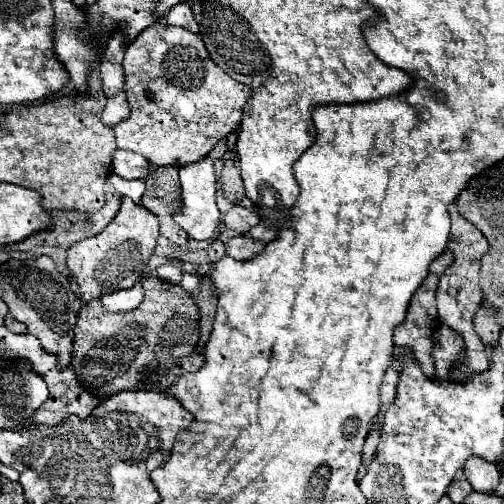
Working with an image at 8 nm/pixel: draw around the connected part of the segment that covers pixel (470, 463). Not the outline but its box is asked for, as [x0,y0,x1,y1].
[463,455,501,495]

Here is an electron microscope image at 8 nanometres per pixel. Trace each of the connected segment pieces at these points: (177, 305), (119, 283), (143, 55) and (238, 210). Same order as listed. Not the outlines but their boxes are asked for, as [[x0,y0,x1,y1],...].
[[71,277,199,397],[67,197,159,305],[115,23,251,165],[223,205,259,235]]

